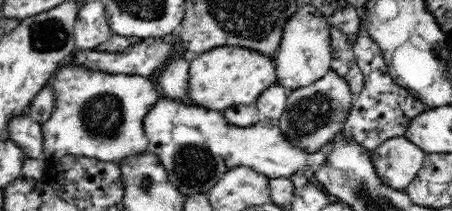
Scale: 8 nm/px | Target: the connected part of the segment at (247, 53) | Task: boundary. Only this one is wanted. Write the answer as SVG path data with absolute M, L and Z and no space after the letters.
M221 46L200 53L189 63L188 96L185 102L222 112L234 105L252 105L269 86L277 84L275 59L256 50Z

